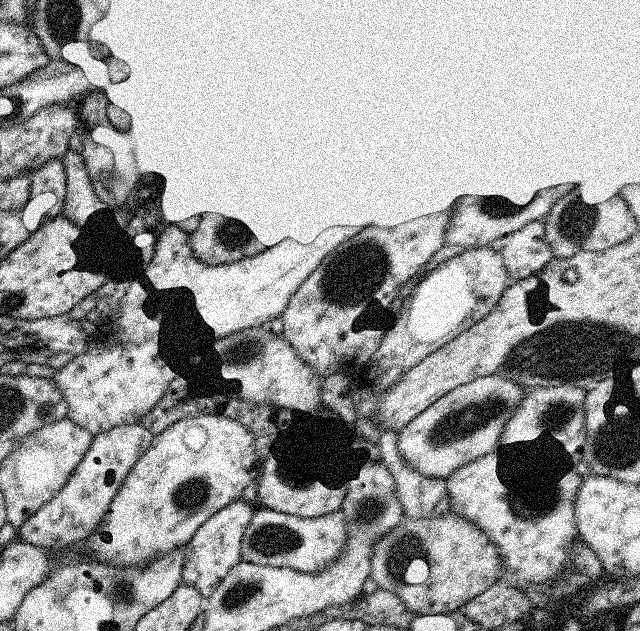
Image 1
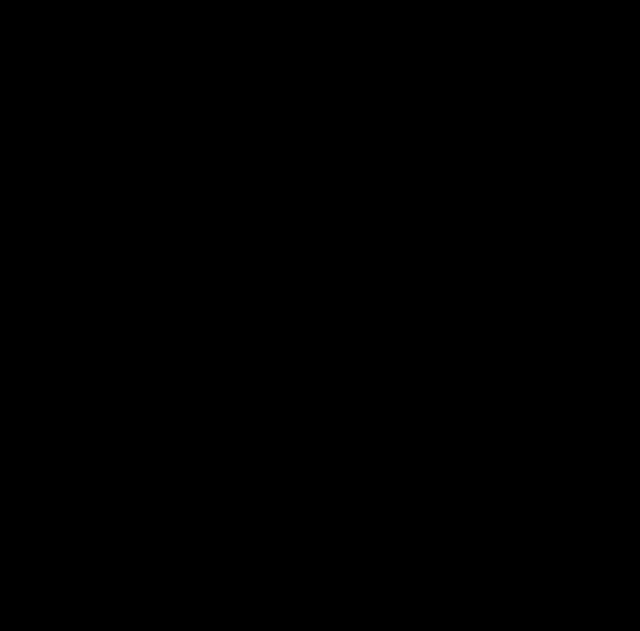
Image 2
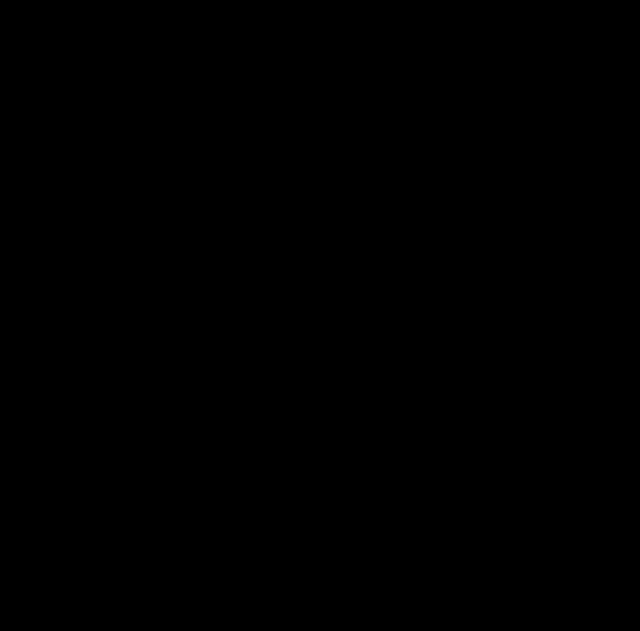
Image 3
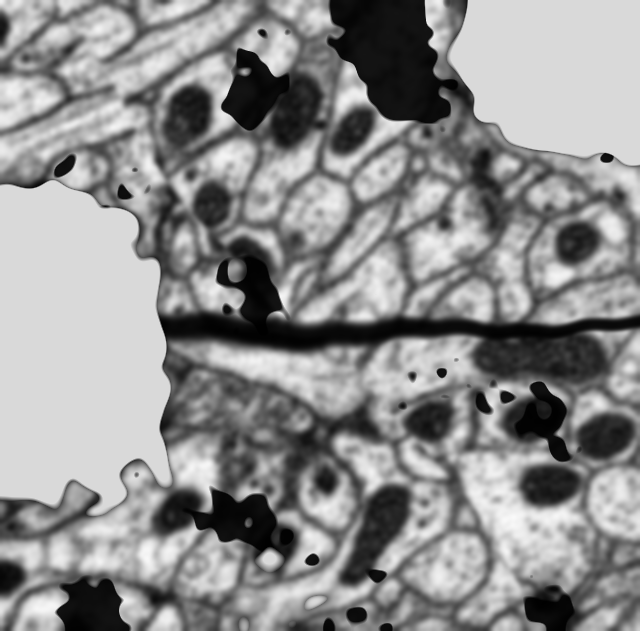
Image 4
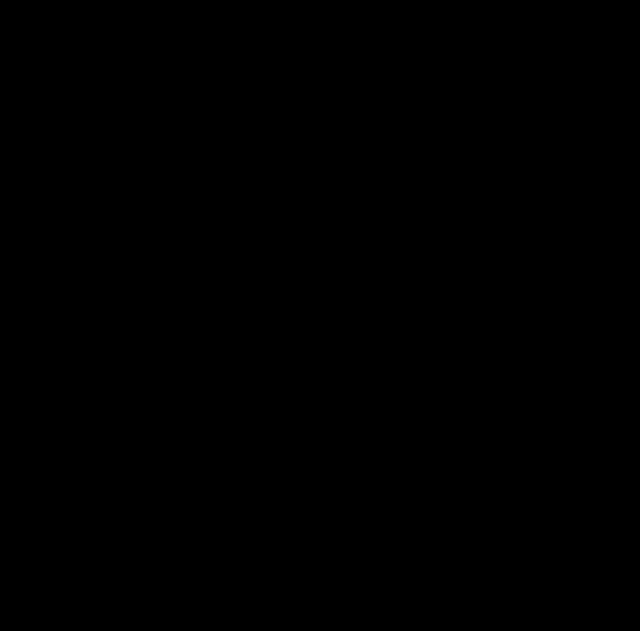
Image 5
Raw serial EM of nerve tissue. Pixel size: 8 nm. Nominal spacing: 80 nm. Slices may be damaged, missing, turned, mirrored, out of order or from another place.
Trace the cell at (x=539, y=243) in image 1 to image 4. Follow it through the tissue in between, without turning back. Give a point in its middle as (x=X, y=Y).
(x=506, y=264)

